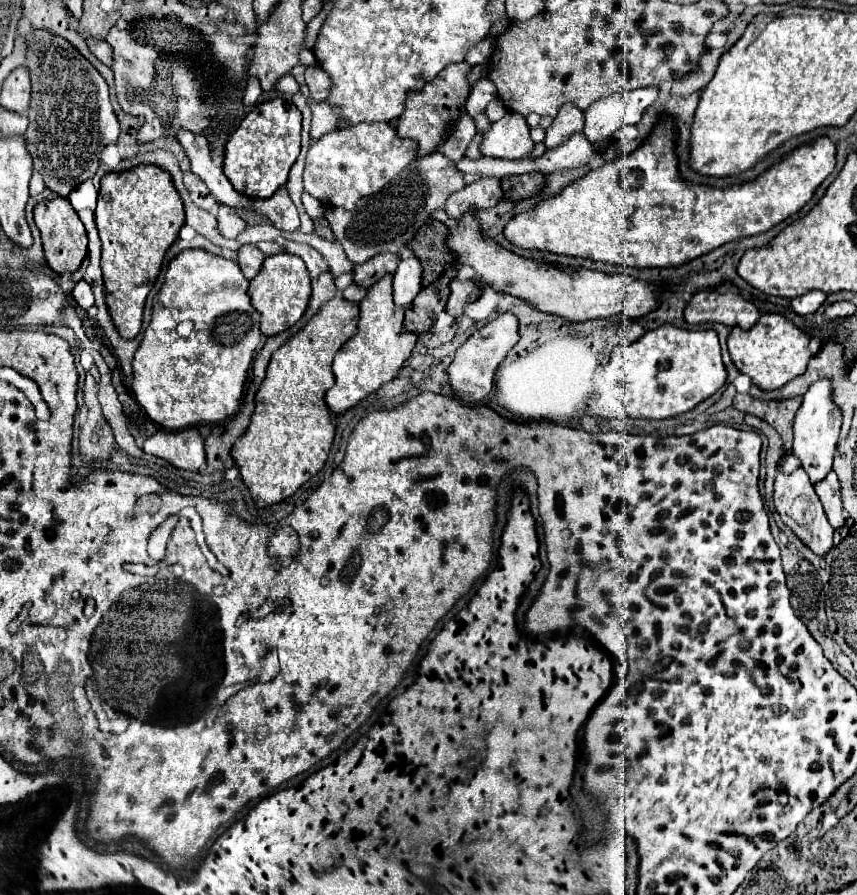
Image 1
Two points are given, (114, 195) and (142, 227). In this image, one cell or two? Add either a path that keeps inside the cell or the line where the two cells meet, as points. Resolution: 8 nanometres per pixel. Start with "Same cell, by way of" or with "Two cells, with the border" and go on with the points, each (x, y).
Same cell, by way of (123, 199)

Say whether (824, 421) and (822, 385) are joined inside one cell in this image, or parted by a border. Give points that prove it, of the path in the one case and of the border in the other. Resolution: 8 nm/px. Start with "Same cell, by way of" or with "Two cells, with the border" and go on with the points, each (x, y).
Same cell, by way of (820, 403)

